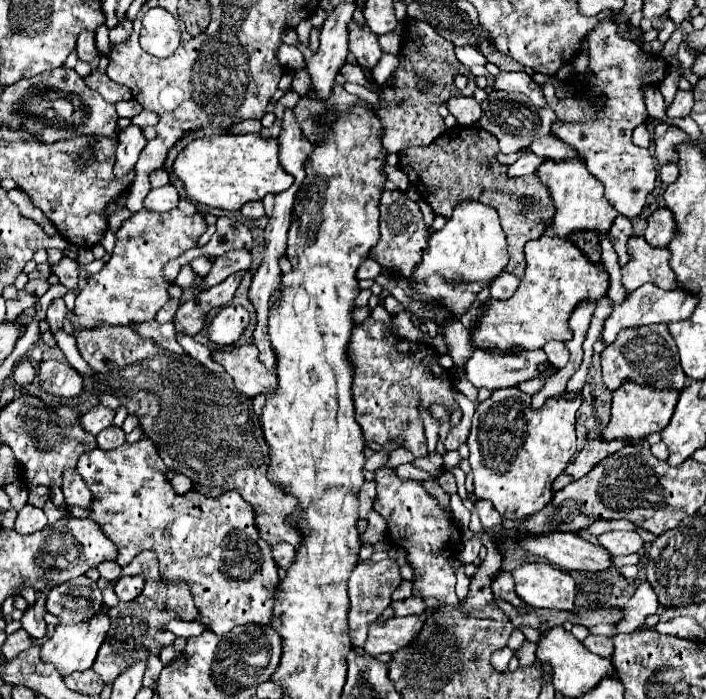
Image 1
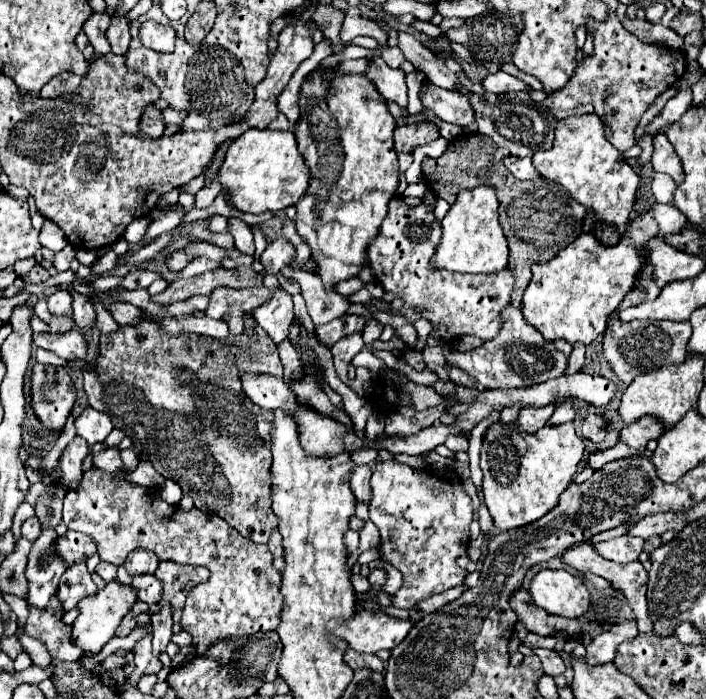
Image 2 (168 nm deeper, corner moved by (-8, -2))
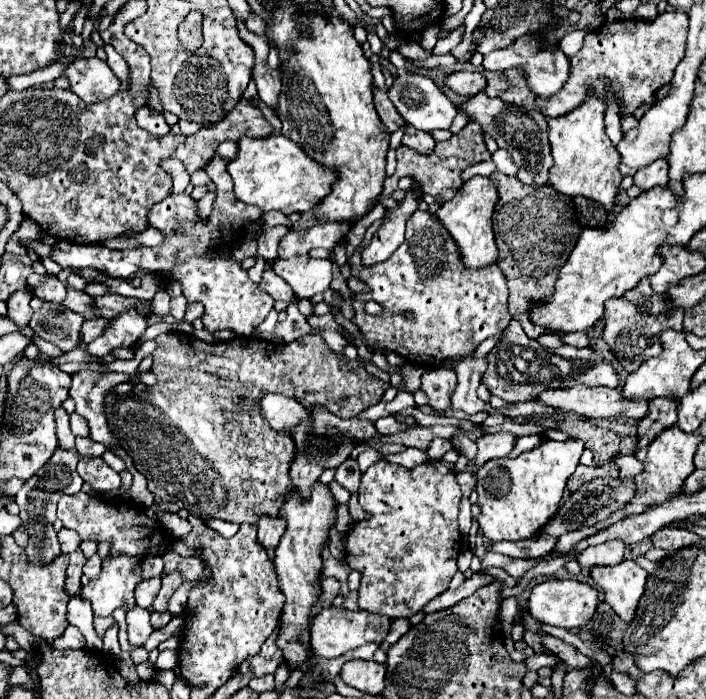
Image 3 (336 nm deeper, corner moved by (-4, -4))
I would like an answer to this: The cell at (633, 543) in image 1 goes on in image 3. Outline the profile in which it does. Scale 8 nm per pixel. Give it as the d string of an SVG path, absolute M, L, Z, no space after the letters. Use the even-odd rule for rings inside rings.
M611 540L601 546L589 546L585 552L577 556L577 562L581 570L591 570L593 566L615 566L623 560L625 554L625 544L621 540Z

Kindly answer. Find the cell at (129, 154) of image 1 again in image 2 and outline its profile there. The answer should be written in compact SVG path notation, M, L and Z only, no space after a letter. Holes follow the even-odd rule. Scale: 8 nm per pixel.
M147 106L143 116L141 116L141 132L145 136L163 136L165 122L161 118L161 112L155 110L153 106Z

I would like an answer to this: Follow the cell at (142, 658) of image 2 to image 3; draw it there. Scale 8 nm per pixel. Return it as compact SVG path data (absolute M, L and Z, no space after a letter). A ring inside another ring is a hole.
M139 606L127 610L127 634L129 642L139 648L145 644L149 634L153 632L151 622L149 622L149 610L141 610Z

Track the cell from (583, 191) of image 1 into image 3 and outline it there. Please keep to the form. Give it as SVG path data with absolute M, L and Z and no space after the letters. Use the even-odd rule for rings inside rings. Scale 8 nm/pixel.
M589 92L587 100L579 104L575 110L557 118L547 118L551 154L555 158L555 164L549 172L549 184L561 194L585 196L585 198L573 198L581 226L605 224L605 218L601 216L607 216L607 210L613 208L615 196L619 192L619 184L623 180L619 174L621 158L615 144L605 134L603 112L605 112L605 102L595 92Z

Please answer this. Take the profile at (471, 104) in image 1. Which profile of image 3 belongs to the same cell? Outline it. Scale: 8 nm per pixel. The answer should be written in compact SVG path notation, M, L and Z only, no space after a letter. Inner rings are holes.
M393 50L389 54L389 60L395 64L397 68L397 78L389 90L389 100L393 102L393 106L397 108L397 112L401 114L401 118L409 124L415 126L417 130L423 132L433 132L433 130L447 130L457 114L457 108L453 106L453 102L435 86L435 82L427 76L415 74L415 72L407 72L405 64L403 64L403 54L399 50Z

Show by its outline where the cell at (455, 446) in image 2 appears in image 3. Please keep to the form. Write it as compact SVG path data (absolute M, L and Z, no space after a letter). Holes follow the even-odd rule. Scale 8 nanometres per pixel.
M435 438L429 444L429 448L427 448L427 456L433 458L433 460L439 460L439 458L443 458L443 454L447 450L451 450L451 442L449 440L443 440L443 438Z

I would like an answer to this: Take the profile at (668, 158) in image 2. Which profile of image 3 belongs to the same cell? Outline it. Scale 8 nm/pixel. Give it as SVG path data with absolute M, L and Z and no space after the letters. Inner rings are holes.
M657 158L653 164L645 166L643 170L637 170L633 176L633 184L639 186L641 190L651 190L655 186L667 186L669 176L667 176L667 160Z

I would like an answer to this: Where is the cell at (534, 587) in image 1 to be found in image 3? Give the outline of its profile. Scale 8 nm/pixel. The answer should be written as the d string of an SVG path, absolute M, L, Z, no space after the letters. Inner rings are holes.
M547 580L541 582L533 588L531 596L529 596L529 612L535 620L551 624L551 626L559 626L565 630L573 630L573 628L581 628L585 626L599 604L597 598L597 588L587 584L587 582L579 582L579 580Z

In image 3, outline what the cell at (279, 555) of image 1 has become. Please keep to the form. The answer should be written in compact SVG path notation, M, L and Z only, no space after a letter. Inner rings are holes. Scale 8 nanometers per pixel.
M265 514L265 516L259 518L257 526L259 526L259 540L261 540L261 544L265 548L271 548L271 546L279 544L279 540L281 540L281 536L285 532L287 522L281 516L267 516Z

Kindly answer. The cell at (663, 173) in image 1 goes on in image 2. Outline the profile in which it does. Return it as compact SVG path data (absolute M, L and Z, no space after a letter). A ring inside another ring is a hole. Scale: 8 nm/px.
M655 174L653 176L653 182L651 182L651 190L653 190L653 196L657 202L661 204L669 204L673 200L673 192L675 192L677 184L671 176L667 174Z

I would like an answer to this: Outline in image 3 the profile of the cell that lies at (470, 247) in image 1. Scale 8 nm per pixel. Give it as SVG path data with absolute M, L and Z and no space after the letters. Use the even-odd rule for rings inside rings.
M475 176L457 190L453 200L443 202L441 208L435 212L441 220L441 224L449 230L449 234L455 238L457 246L461 248L461 256L463 256L463 262L467 268L483 268L497 260L499 252L495 246L493 224L491 224L491 216L493 216L497 200L499 200L497 186L489 178Z

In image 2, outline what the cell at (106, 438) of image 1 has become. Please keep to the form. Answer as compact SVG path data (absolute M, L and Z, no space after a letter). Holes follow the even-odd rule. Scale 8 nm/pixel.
M103 442L91 446L93 452L93 464L105 472L113 472L113 470L121 470L123 462L121 462L121 450L117 446L107 446Z

